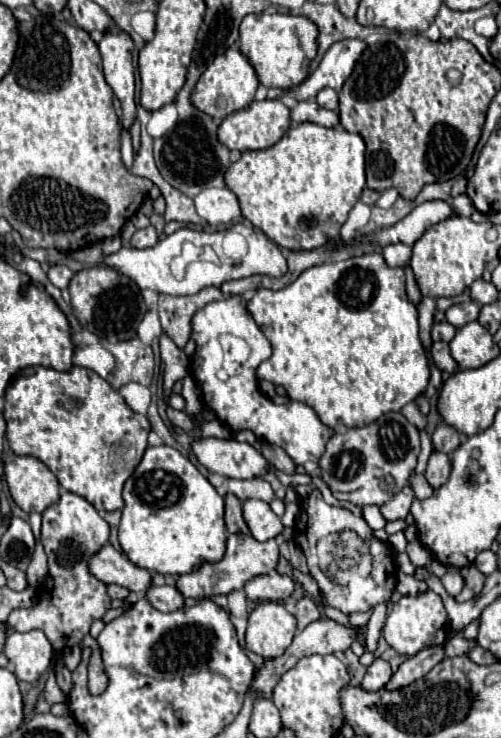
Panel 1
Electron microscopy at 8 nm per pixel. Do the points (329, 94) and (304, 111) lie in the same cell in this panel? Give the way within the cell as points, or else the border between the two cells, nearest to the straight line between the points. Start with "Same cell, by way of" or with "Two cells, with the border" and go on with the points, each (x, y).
Two cells, with the border (315, 98), (319, 106), (322, 106), (327, 110), (337, 111)

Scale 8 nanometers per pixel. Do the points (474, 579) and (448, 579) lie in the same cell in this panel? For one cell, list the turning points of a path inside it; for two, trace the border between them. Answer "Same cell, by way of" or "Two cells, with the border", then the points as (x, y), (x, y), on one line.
Two cells, with the border (455, 597), (456, 595), (459, 595), (463, 591), (463, 588), (465, 587), (465, 577), (462, 575), (462, 569)

